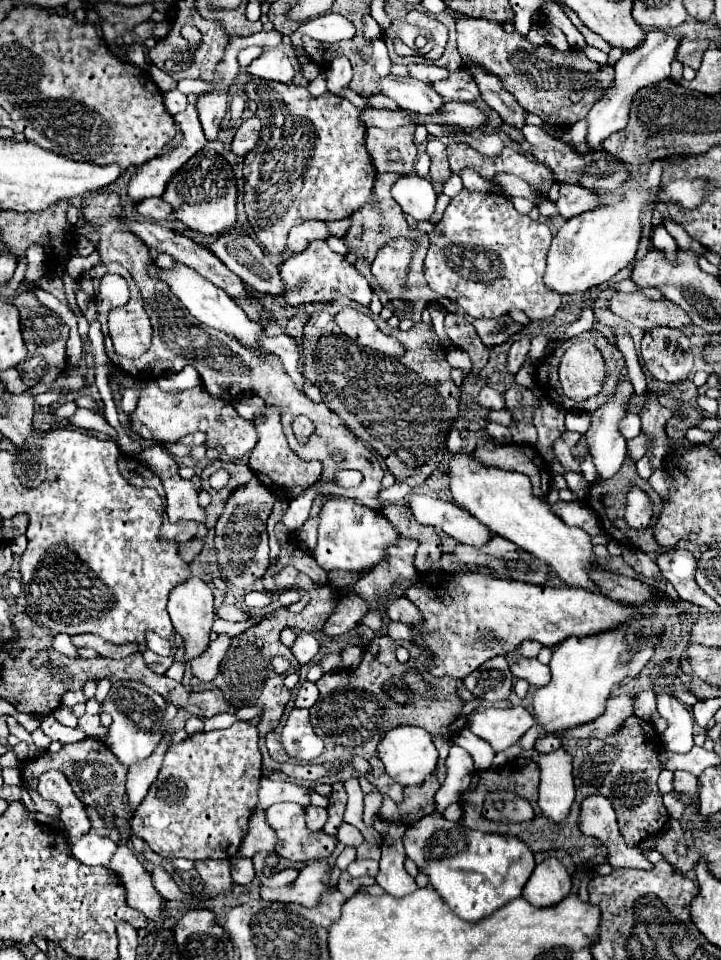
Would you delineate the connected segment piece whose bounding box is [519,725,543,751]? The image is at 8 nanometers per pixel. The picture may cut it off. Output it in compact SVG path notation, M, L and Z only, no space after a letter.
M537 725L531 727L531 729L529 729L521 739L519 739L519 747L525 749L525 751L531 751L533 745L535 745L535 739L537 739L541 733L543 733L543 731L541 731Z

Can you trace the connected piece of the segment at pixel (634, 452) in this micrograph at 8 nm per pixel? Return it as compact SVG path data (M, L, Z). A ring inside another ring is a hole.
M637 435L635 439L631 439L631 441L627 441L627 445L629 445L629 453L631 453L631 457L633 457L633 461L639 461L643 455L645 455L645 451L647 451L647 445L649 445L649 439L647 439L647 435Z

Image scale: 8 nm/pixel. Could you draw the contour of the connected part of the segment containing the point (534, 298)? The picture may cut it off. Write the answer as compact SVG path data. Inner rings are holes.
M463 189L451 199L429 239L431 247L425 257L427 285L439 295L457 301L467 315L499 319L509 315L511 309L521 309L529 321L541 321L553 317L559 309L561 295L551 293L543 283L553 239L551 229L519 213L509 197ZM493 273L499 275L493 277Z

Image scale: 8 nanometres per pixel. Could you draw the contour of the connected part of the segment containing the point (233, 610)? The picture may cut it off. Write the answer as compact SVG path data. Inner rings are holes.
M223 605L217 615L219 615L221 619L225 619L225 621L235 621L235 623L249 619L249 613L247 613L247 611L241 611L241 609L237 609L237 607L227 607L227 605Z

